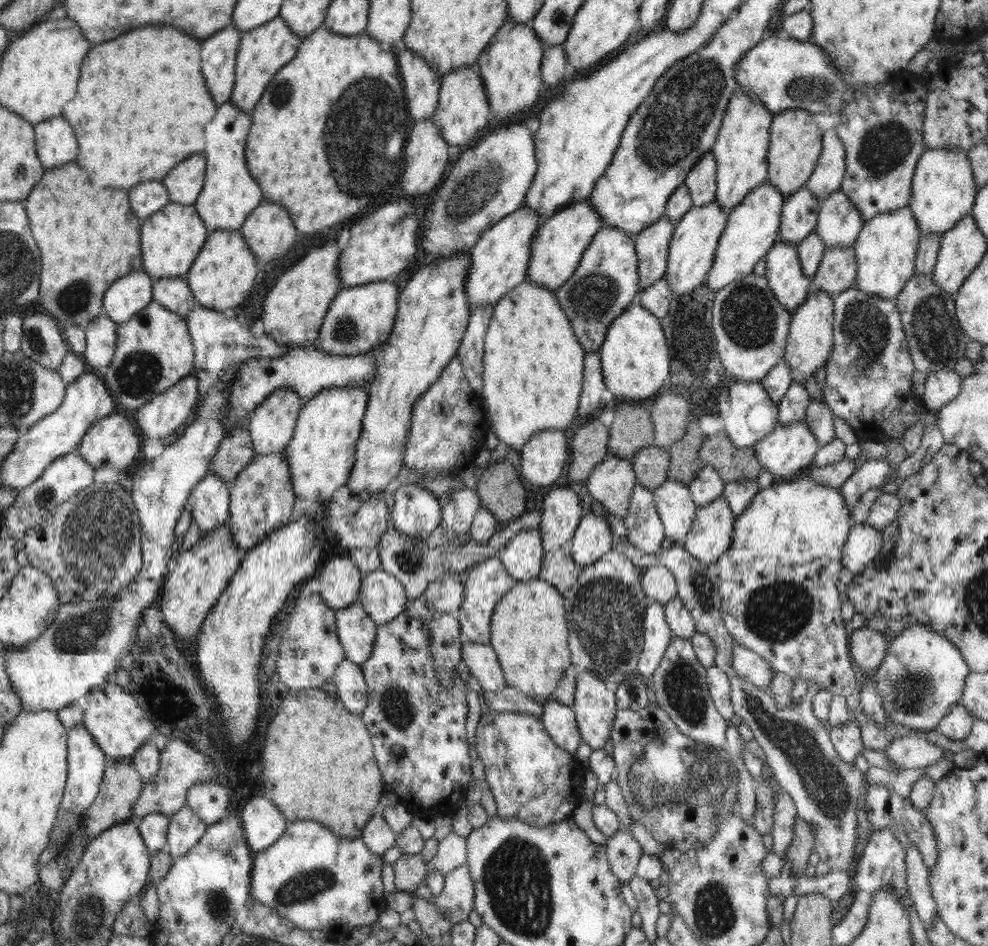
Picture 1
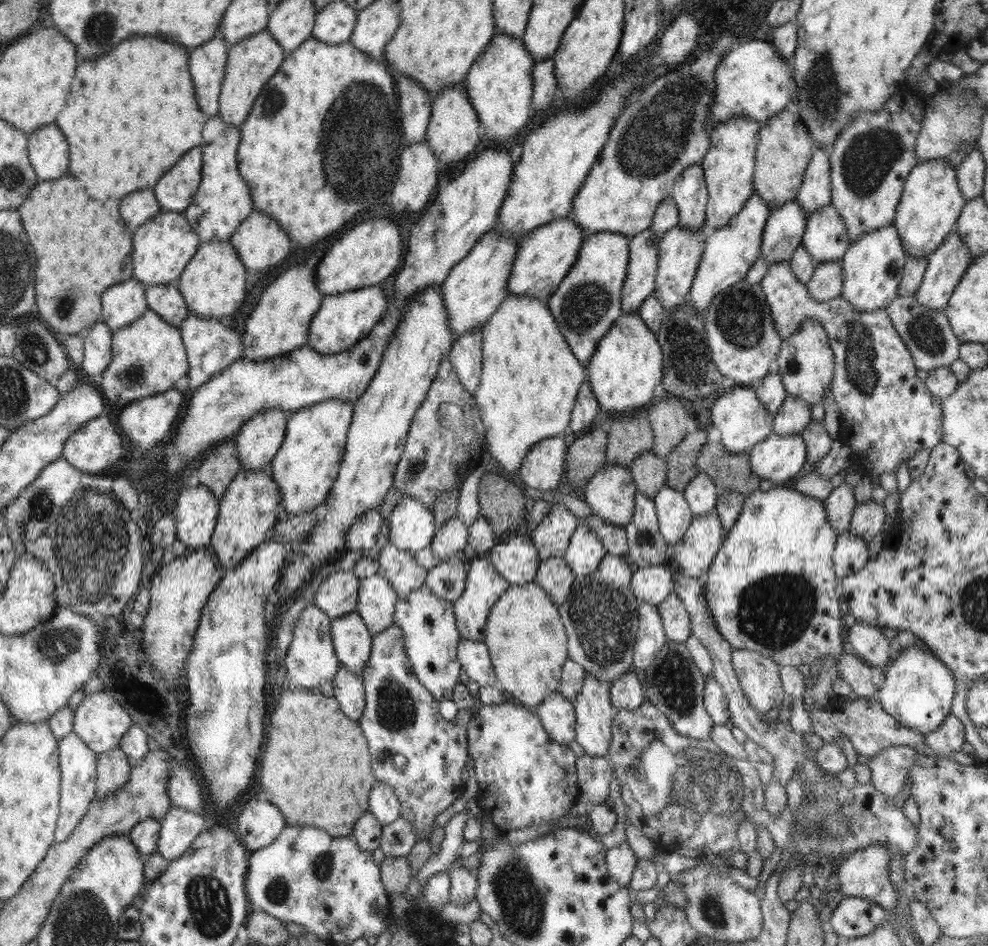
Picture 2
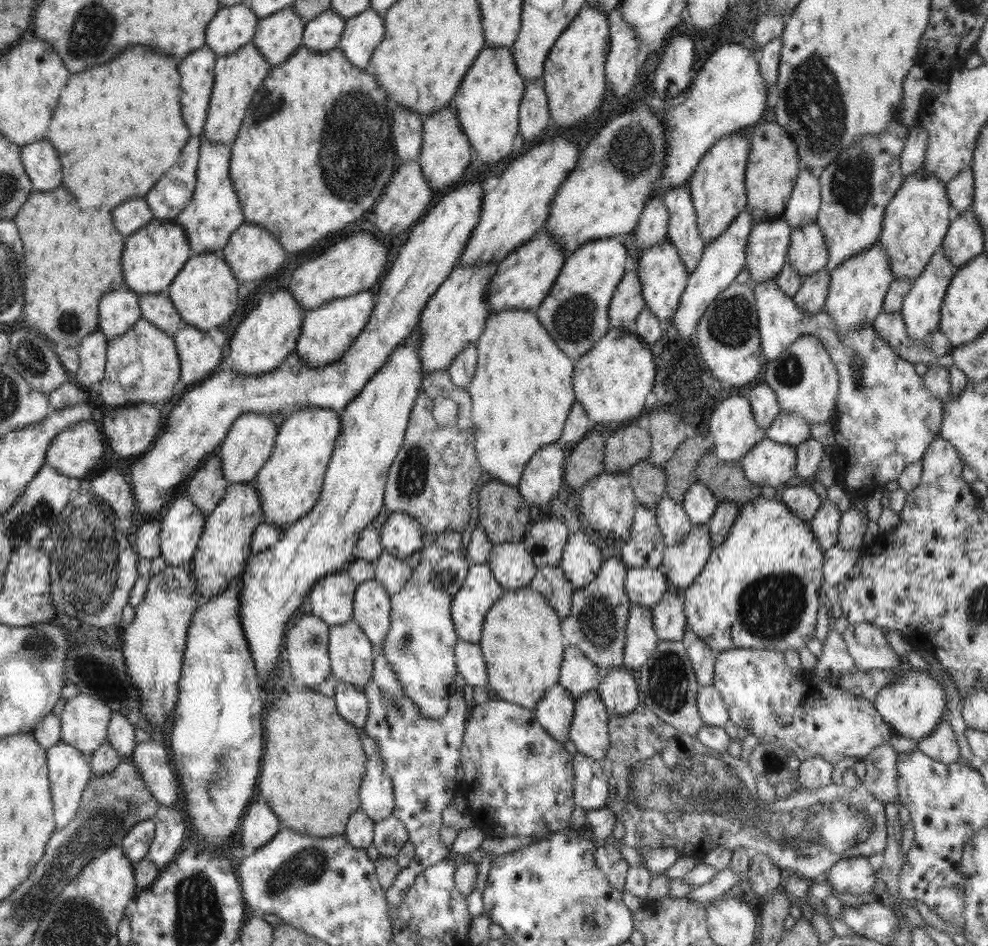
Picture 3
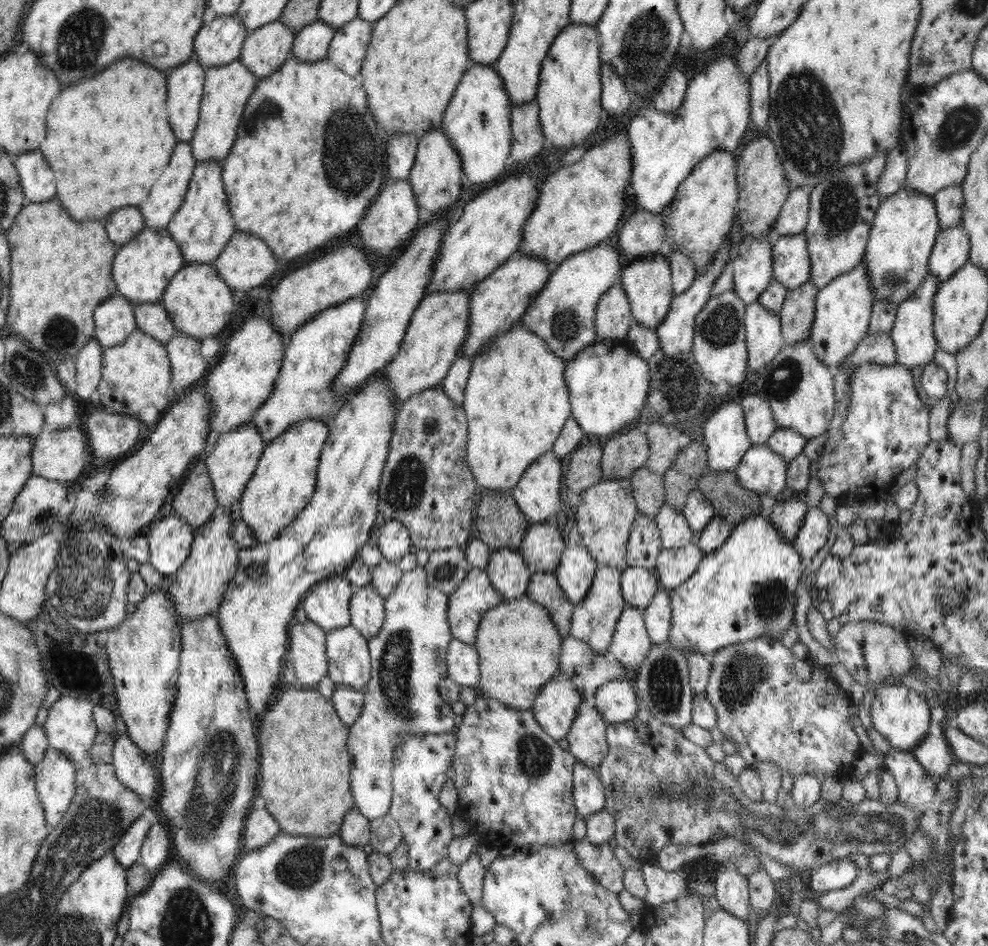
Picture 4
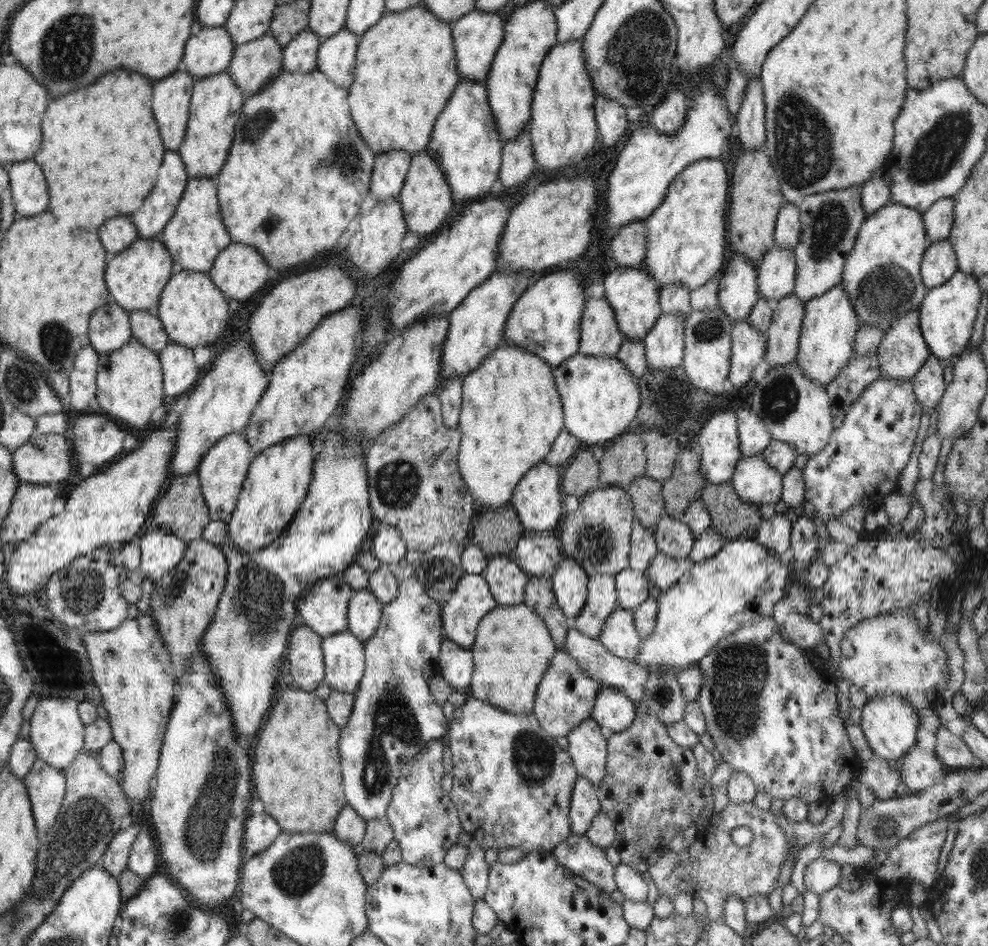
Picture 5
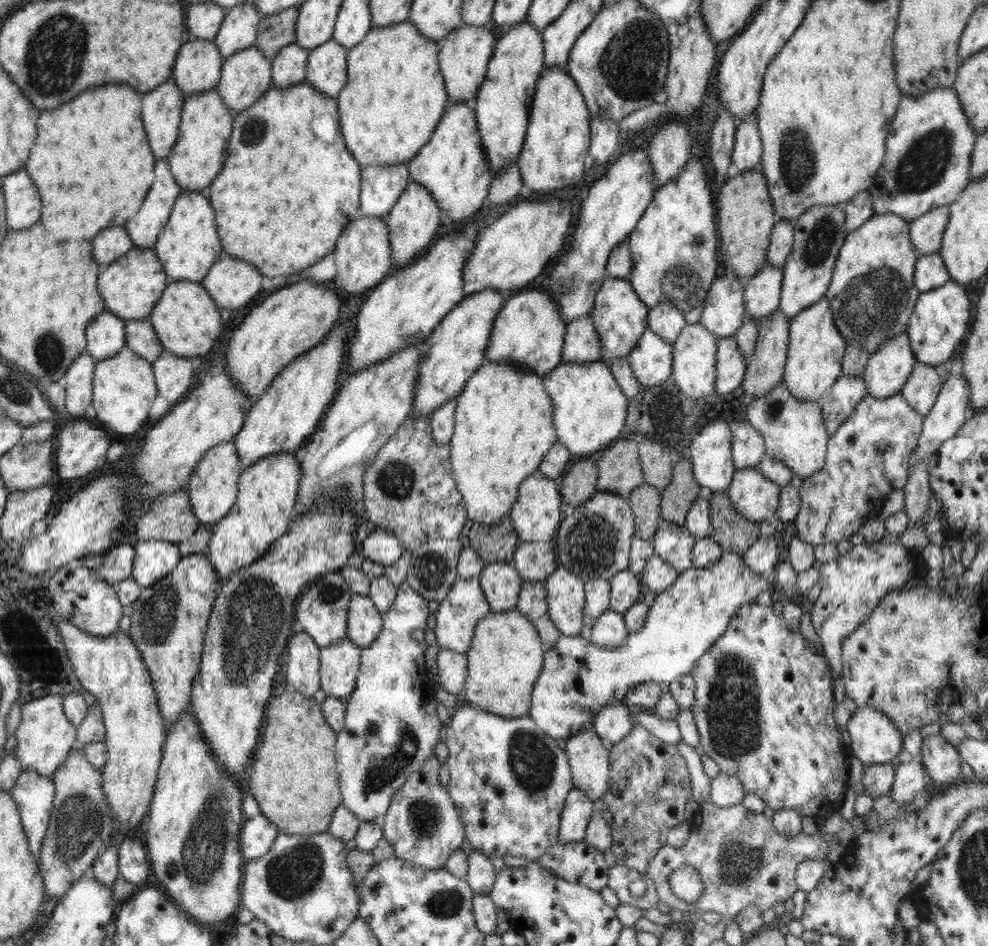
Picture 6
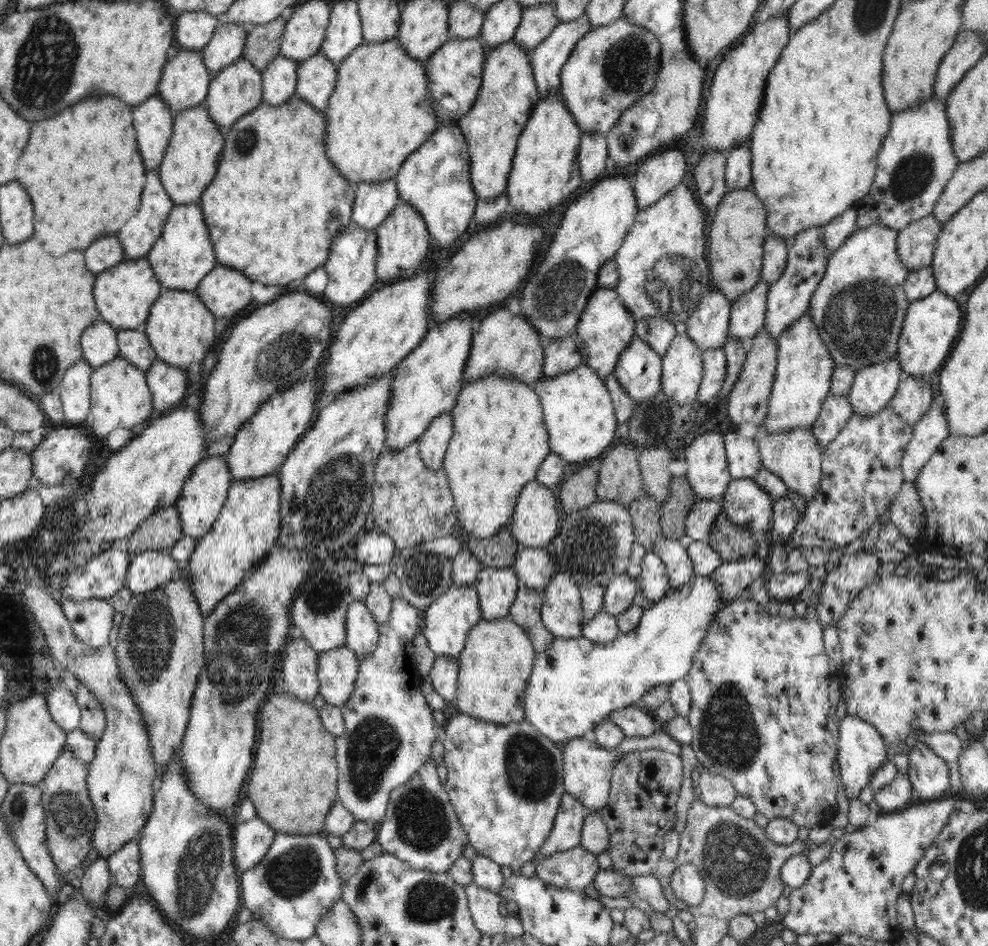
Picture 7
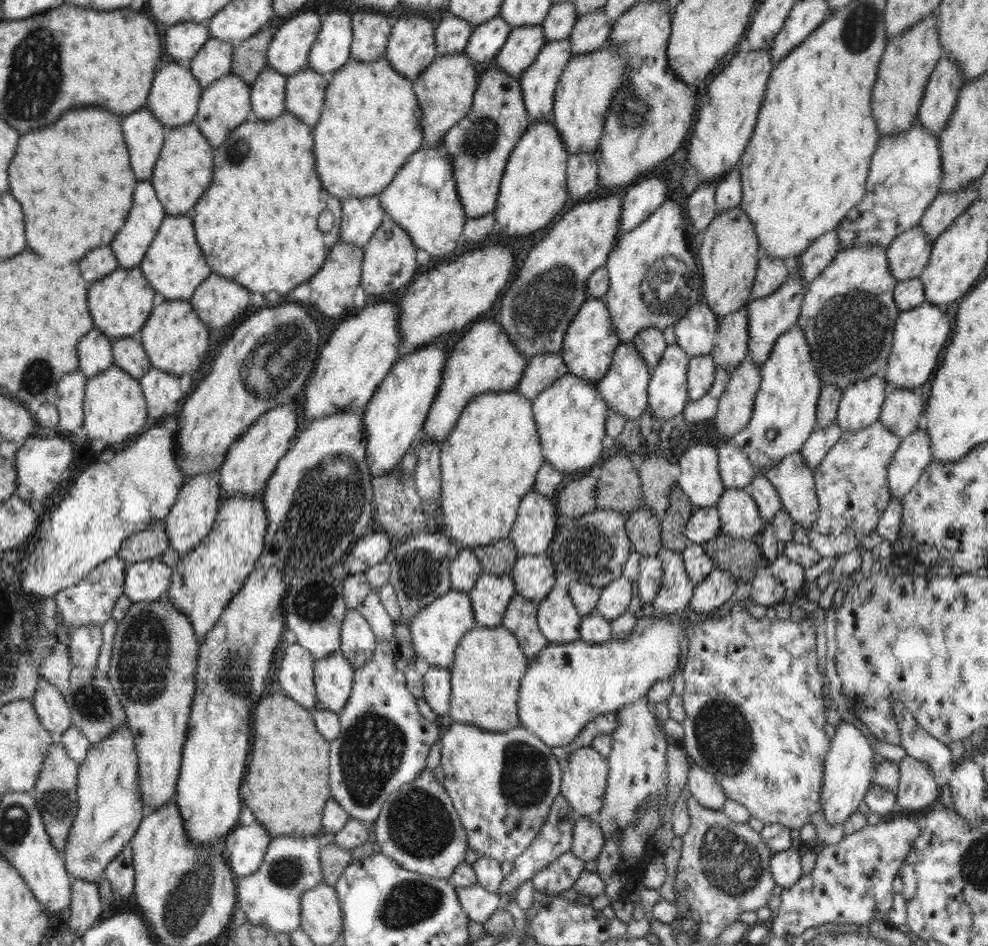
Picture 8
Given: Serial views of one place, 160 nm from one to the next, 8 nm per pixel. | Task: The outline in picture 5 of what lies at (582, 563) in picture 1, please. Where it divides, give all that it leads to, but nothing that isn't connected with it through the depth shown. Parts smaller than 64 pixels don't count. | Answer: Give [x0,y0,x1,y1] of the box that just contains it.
[550,557,589,621]

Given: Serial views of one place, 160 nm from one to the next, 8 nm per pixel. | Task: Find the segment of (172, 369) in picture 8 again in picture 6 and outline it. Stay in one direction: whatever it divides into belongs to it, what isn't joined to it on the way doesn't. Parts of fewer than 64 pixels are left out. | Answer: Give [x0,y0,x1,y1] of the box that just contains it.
[150,280,222,358]

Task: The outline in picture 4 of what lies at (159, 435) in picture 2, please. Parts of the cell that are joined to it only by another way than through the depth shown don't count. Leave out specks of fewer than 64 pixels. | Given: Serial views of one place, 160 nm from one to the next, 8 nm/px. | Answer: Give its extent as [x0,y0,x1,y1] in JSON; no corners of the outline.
[82,410,144,460]

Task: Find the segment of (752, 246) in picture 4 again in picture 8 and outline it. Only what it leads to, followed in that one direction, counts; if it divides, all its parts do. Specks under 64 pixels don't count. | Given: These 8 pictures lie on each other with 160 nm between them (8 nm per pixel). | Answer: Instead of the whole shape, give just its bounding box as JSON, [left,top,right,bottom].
[673,301,718,358]

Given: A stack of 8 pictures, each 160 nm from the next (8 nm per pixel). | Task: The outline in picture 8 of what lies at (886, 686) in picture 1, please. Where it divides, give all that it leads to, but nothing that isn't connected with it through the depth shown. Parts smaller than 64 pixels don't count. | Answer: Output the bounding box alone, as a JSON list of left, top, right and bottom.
[819,720,875,824]

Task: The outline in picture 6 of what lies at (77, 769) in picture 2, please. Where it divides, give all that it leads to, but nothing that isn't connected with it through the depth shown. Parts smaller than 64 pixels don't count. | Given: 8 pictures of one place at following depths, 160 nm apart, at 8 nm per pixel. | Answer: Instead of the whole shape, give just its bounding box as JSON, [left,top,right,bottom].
[10,771,56,864]

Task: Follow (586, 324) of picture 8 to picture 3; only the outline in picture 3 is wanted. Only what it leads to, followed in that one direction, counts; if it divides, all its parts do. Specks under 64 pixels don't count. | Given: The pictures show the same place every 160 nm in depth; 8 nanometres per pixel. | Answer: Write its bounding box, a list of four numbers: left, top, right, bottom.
[637,240,690,321]

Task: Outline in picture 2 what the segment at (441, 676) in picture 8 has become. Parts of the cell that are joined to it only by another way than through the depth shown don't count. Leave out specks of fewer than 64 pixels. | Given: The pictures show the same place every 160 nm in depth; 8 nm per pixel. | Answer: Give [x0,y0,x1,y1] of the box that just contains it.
[457,637,499,687]

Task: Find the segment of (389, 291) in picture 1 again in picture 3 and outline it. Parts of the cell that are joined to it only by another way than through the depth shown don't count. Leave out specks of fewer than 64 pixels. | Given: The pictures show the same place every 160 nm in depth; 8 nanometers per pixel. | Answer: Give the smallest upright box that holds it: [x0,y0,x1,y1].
[296,290,374,367]

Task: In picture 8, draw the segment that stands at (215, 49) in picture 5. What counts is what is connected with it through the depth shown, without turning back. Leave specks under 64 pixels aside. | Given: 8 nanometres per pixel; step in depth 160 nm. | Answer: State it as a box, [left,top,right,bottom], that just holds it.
[144,62,202,129]

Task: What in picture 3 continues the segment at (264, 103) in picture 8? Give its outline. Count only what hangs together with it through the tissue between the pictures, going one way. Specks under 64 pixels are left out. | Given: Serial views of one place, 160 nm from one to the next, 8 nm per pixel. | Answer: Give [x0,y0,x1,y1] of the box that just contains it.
[301,8,345,51]

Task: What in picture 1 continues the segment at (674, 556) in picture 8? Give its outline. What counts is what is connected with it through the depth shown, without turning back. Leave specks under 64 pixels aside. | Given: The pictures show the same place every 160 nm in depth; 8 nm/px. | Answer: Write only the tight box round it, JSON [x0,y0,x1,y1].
[653,478,697,545]

